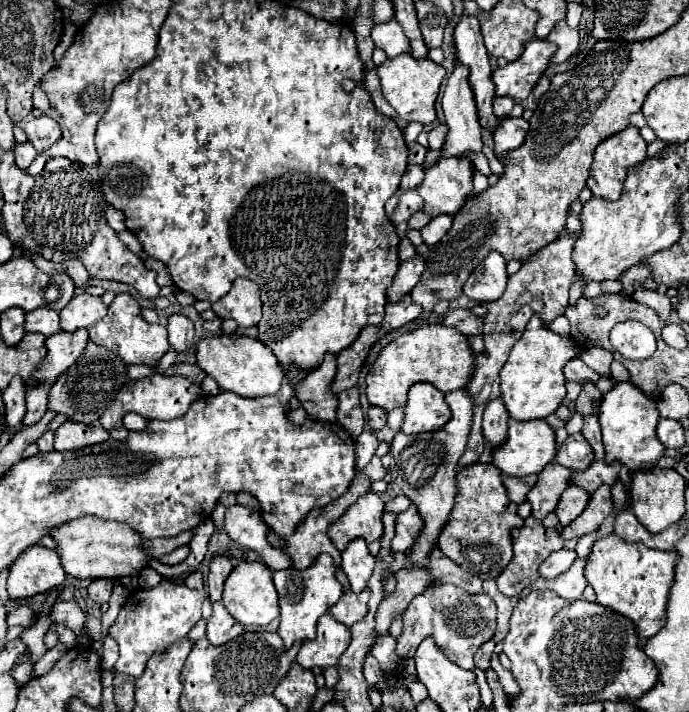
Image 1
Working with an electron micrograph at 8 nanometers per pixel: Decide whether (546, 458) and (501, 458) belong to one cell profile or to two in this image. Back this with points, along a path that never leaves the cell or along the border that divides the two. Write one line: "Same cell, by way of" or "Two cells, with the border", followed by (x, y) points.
Same cell, by way of (524, 452)

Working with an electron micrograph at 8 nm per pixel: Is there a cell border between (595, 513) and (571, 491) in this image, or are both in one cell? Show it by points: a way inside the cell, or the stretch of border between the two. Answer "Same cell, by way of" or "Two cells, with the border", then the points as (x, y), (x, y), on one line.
Two cells, with the border (560, 530), (582, 514), (588, 505), (591, 493)

